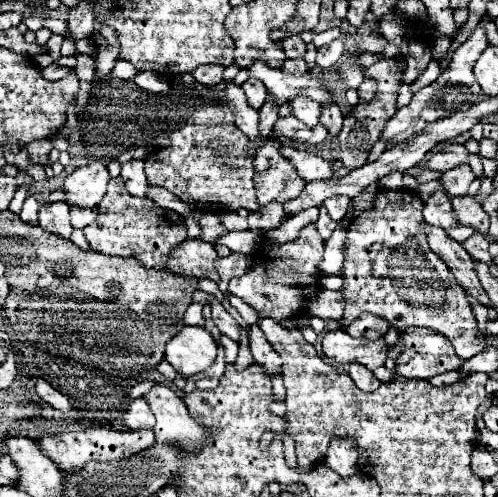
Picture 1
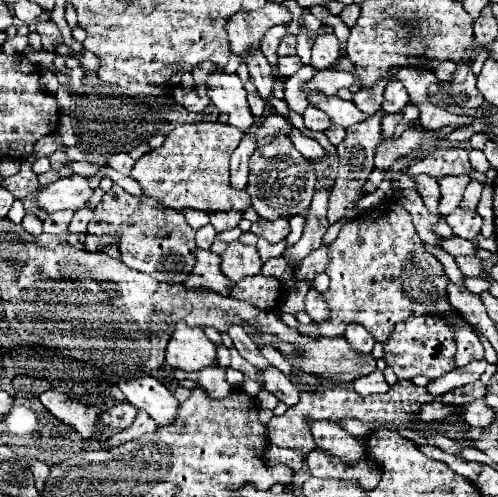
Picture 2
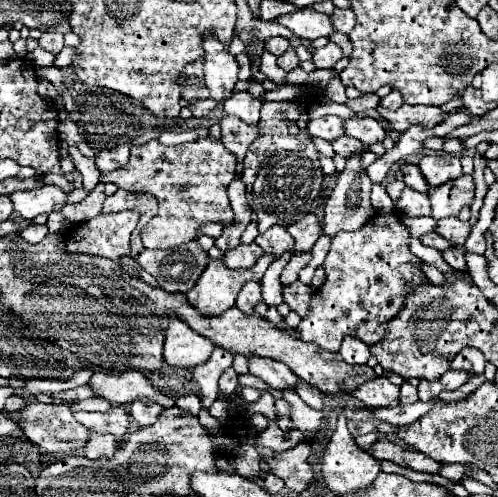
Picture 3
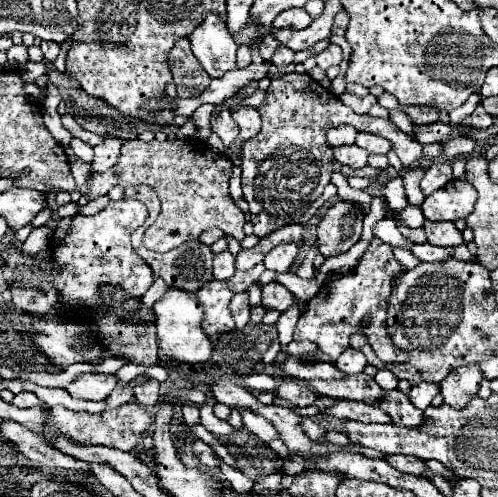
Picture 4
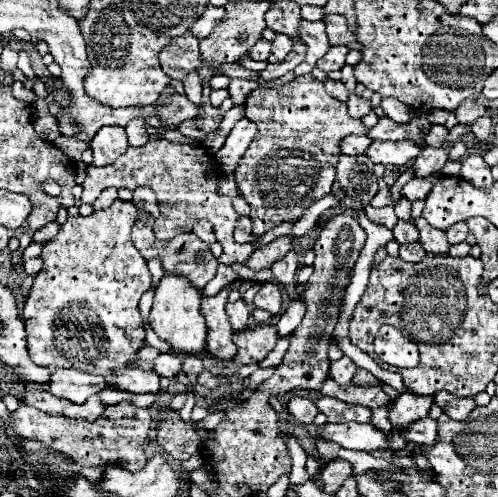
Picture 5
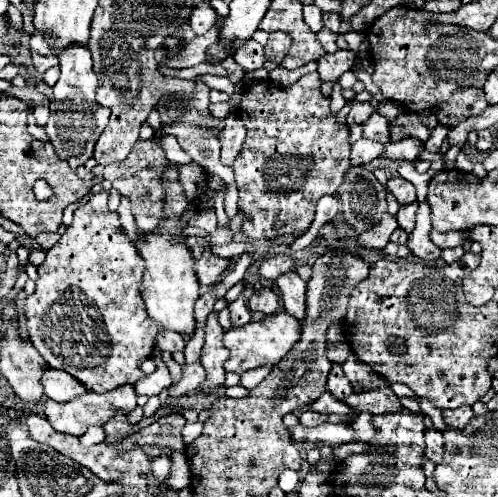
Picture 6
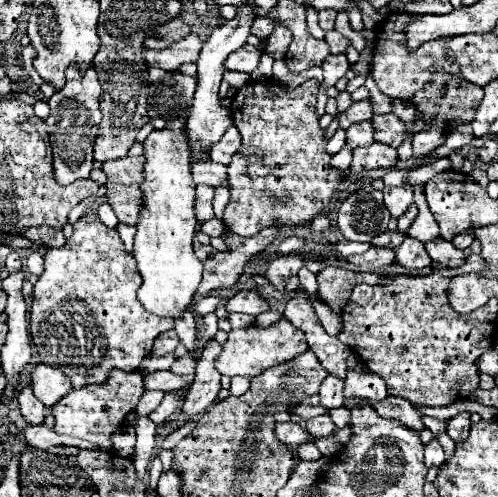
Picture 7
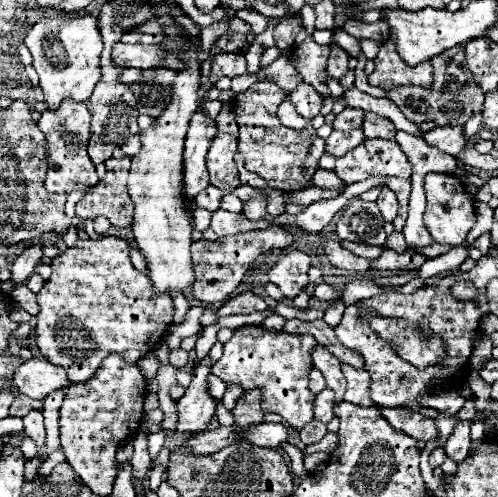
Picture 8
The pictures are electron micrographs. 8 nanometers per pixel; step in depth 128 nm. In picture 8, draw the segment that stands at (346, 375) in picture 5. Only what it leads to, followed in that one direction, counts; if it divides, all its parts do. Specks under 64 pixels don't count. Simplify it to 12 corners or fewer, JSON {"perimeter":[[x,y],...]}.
{"perimeter":[[324,388],[314,400],[314,418],[334,418],[334,392]]}

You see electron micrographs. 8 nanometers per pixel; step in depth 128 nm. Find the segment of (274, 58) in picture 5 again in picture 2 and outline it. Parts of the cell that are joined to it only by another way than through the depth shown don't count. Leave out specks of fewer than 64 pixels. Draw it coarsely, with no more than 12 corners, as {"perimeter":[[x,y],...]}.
{"perimeter":[[298,56],[278,60],[282,76],[296,74],[300,66]]}

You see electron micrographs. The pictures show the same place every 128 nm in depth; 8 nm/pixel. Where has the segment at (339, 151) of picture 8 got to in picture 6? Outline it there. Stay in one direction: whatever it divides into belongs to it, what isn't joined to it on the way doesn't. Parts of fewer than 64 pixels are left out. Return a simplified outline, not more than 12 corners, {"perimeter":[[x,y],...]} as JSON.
{"perimeter":[[374,112],[364,120],[362,136],[386,144],[388,120]]}

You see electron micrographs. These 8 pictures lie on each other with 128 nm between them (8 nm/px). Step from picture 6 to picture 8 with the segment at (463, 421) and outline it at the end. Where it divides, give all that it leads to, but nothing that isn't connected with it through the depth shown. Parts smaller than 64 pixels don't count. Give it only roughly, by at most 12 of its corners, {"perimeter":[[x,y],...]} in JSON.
{"perimeter":[[460,422],[442,448],[460,464],[470,448],[470,422]]}

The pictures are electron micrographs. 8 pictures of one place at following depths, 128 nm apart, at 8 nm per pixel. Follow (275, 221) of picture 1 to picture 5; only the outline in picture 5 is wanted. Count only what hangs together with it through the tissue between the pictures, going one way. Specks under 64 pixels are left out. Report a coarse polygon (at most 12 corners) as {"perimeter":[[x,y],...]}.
{"perimeter":[[298,252],[272,264],[272,274],[290,300],[298,300]]}

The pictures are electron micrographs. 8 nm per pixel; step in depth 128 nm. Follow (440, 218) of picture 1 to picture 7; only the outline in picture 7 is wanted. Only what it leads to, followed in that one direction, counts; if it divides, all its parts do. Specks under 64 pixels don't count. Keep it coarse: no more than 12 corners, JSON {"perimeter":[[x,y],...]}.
{"perimeter":[[250,80],[232,98],[224,224],[306,226],[342,178],[318,82]]}

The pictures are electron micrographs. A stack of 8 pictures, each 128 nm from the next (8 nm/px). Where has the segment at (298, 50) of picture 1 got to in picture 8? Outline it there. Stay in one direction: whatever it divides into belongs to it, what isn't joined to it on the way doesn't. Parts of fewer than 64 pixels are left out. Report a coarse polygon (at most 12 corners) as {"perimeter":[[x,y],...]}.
{"perimeter":[[220,52],[212,58],[212,84],[246,72],[244,54]]}

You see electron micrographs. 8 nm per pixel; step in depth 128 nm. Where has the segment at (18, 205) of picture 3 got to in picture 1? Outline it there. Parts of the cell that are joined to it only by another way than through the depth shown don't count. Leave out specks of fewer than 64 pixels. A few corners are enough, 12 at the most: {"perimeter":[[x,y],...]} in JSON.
{"perimeter":[[102,160],[76,168],[60,190],[68,206],[96,208],[106,194]]}

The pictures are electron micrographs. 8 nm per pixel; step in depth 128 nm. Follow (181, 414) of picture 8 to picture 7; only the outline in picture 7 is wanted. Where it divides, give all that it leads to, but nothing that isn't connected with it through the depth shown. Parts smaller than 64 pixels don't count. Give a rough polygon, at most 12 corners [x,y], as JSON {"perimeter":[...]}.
{"perimeter":[[206,344],[194,384],[182,406],[184,420],[204,414],[218,398],[214,358],[222,346]]}

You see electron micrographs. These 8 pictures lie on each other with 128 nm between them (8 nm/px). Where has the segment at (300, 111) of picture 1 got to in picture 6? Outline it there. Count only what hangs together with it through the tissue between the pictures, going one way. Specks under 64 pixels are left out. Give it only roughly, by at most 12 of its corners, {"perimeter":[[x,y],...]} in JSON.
{"perimeter":[[360,138],[352,144],[352,166],[384,156],[384,144]]}

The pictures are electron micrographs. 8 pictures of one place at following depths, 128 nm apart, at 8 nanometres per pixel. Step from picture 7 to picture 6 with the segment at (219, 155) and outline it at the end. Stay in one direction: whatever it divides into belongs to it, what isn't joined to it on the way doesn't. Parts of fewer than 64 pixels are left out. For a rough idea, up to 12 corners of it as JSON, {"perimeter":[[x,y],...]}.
{"perimeter":[[226,118],[218,134],[220,162],[232,166],[242,150],[246,128],[238,118]]}

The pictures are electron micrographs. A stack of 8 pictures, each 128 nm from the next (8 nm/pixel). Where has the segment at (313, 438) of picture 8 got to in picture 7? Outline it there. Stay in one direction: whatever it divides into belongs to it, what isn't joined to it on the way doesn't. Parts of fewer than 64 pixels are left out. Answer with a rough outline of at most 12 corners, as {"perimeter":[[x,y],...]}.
{"perimeter":[[328,414],[306,422],[314,438],[330,436],[336,426]]}

